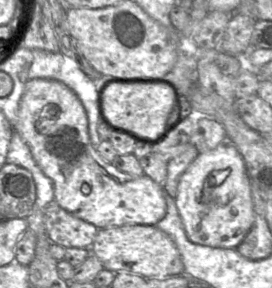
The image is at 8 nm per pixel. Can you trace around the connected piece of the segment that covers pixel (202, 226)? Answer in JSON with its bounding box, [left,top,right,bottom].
[174,140,255,248]

